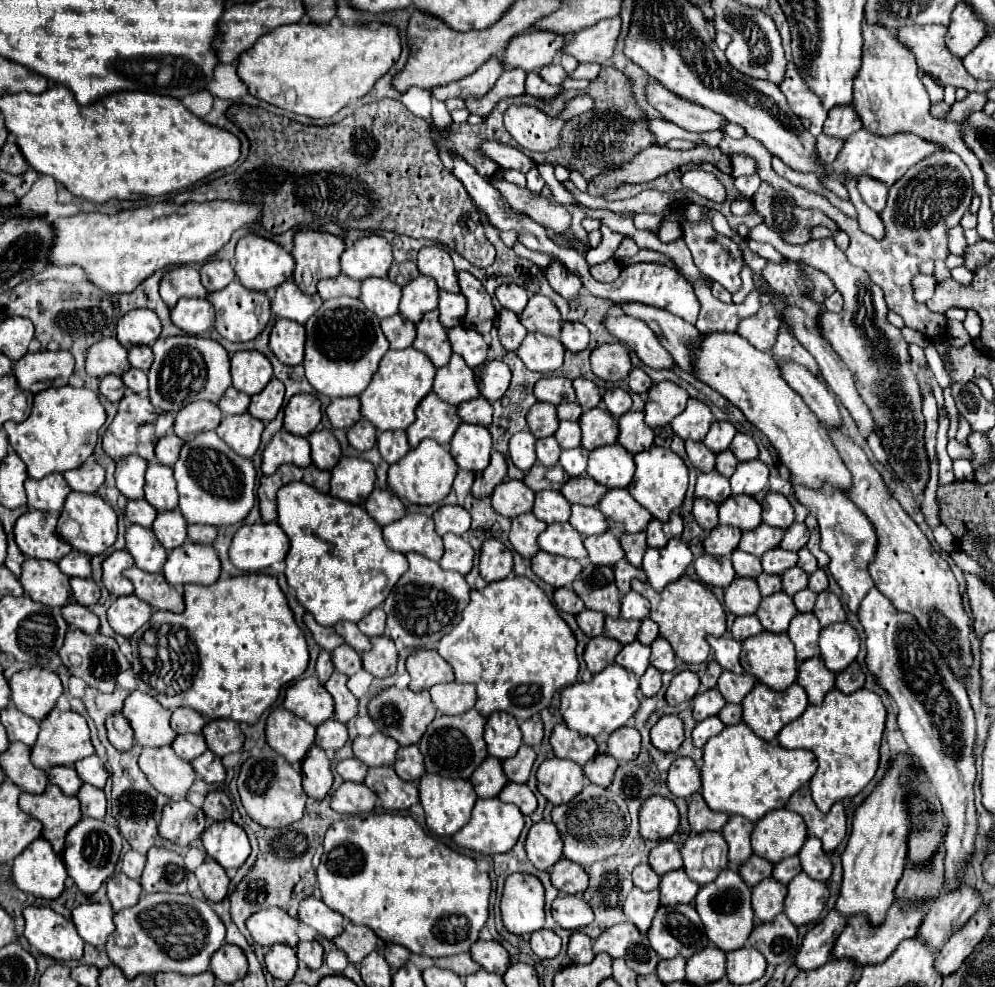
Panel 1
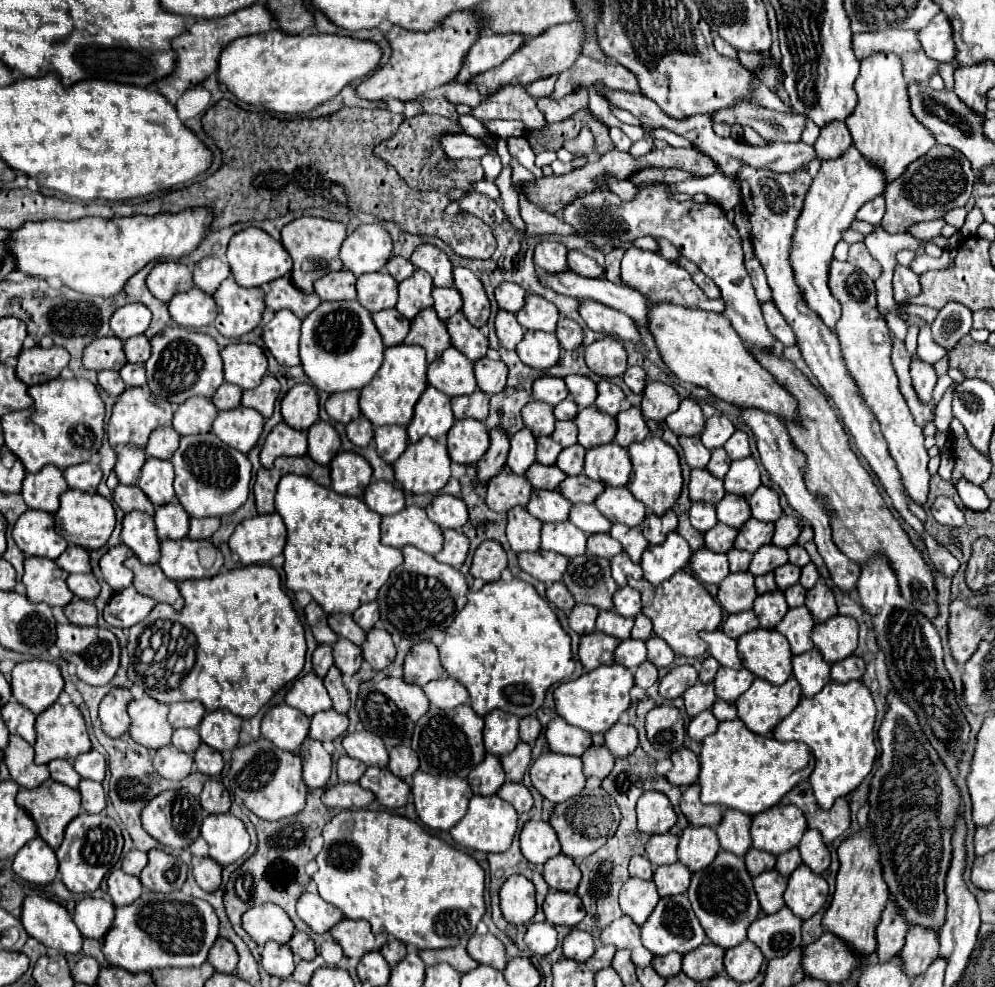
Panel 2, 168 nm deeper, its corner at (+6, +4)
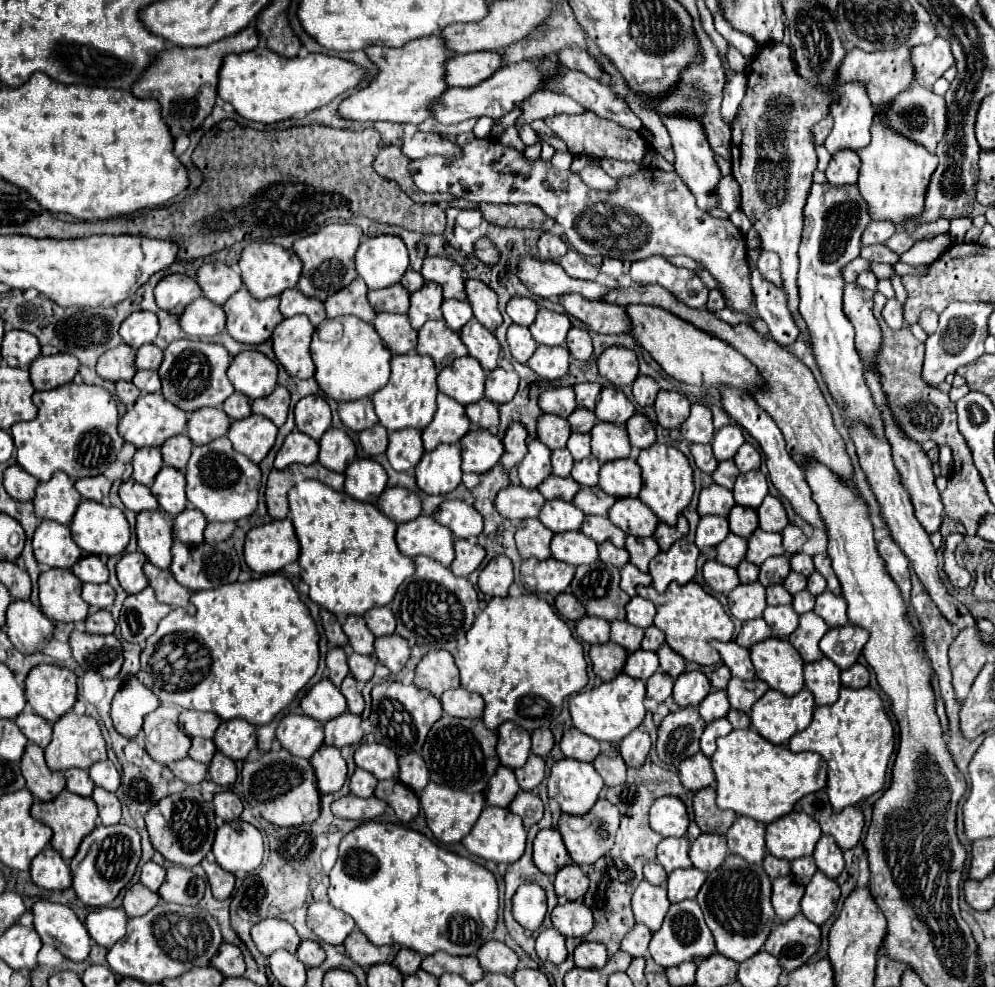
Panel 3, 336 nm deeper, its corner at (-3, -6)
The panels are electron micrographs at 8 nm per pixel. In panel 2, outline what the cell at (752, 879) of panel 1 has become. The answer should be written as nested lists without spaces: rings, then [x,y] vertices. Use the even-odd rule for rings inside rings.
[[[751,847],[745,855],[745,863],[747,863],[747,871],[751,871],[751,875],[757,877],[759,873],[769,871],[769,869],[775,867],[775,855]]]

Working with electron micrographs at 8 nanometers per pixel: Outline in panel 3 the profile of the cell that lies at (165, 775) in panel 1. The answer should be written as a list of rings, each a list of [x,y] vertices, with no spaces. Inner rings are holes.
[[[184,757],[172,765],[172,773],[176,773],[176,777],[180,777],[180,781],[184,781],[186,785],[198,785],[206,779],[208,767],[194,759]]]

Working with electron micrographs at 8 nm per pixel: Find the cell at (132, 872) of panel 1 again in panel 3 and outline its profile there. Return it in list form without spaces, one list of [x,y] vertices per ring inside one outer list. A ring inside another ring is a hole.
[[[148,861],[142,865],[142,873],[140,873],[140,883],[146,885],[150,891],[158,891],[158,887],[162,885],[164,881],[164,875],[166,875],[166,869],[160,867],[158,863],[154,861]]]

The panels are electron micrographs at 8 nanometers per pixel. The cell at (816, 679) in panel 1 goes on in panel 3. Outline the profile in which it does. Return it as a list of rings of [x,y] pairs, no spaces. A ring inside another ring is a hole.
[[[822,657],[816,663],[804,667],[806,689],[812,691],[816,705],[832,705],[838,699],[840,689],[840,669],[828,659]]]

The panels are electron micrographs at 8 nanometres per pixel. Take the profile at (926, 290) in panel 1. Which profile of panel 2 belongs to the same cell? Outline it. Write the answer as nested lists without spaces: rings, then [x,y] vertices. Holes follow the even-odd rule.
[[[895,265],[893,291],[895,291],[895,301],[903,305],[907,301],[907,297],[919,295],[919,277],[909,267]]]

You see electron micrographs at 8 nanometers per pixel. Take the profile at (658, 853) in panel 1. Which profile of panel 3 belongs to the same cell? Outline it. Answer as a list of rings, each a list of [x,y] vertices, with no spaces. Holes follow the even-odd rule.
[[[686,837],[680,839],[662,839],[658,845],[658,863],[666,869],[666,873],[672,873],[674,869],[688,869],[692,867],[688,859],[690,843]]]

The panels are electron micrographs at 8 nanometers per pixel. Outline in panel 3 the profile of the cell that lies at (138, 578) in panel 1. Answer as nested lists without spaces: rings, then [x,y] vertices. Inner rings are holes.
[[[144,563],[144,575],[148,577],[148,585],[154,589],[156,599],[160,603],[166,603],[170,607],[182,607],[190,615],[194,615],[194,611],[196,611],[194,605],[190,609],[192,591],[182,587],[180,583],[176,583],[176,579],[172,577],[170,571],[162,571],[162,569],[154,567],[152,563]]]

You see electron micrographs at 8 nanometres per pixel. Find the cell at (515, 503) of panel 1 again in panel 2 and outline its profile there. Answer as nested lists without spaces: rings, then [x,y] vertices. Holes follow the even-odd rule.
[[[499,473],[487,483],[485,503],[491,511],[505,513],[517,505],[527,505],[531,497],[531,483],[523,475]]]

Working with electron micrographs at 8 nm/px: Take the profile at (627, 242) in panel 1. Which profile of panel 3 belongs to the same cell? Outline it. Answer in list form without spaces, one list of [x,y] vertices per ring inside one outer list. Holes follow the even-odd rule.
[[[728,309],[716,311],[716,313],[714,313],[714,317],[716,317],[716,319],[720,319],[720,321],[724,321],[724,323],[728,323],[728,325],[748,322],[748,316],[745,313],[732,313],[732,311],[728,311]]]

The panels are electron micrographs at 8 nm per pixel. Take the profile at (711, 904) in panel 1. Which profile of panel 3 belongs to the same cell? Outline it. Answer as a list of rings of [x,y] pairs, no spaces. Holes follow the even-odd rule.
[[[728,855],[724,865],[708,875],[696,901],[704,911],[706,925],[716,939],[716,951],[720,955],[740,963],[762,949],[774,923],[774,909],[770,903],[770,879],[760,863],[750,865],[738,855]]]

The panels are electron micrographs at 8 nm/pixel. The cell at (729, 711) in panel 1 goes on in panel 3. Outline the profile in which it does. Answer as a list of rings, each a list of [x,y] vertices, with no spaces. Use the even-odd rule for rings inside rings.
[[[730,709],[728,715],[726,715],[726,719],[730,721],[730,725],[732,725],[734,729],[748,729],[748,727],[750,727],[750,717],[748,717],[748,713]]]

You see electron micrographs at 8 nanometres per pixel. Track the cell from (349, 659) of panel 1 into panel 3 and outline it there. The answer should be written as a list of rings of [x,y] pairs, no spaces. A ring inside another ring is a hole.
[[[348,651],[348,665],[350,665],[350,673],[356,681],[370,681],[376,669],[376,657],[374,655],[360,655],[354,651]]]

